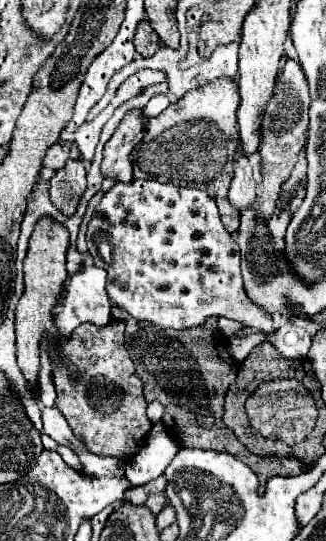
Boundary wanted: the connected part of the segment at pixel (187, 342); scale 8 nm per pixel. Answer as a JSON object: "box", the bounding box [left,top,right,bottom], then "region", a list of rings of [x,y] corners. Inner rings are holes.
{"box":[111,305,309,483],"region":[[[113,305],[111,309],[113,319],[121,319],[125,323],[125,349],[129,351],[137,375],[143,381],[143,393],[147,401],[157,399],[165,411],[171,415],[171,429],[183,447],[197,447],[197,449],[213,449],[213,451],[227,451],[239,461],[247,463],[255,475],[265,483],[269,477],[293,477],[309,467],[299,463],[297,459],[283,457],[283,459],[267,459],[253,455],[239,439],[229,431],[223,421],[223,397],[237,377],[237,365],[227,351],[227,339],[217,329],[217,319],[209,317],[205,325],[193,329],[161,329],[157,325],[149,325],[149,321],[137,321],[129,317],[119,307]]]}

